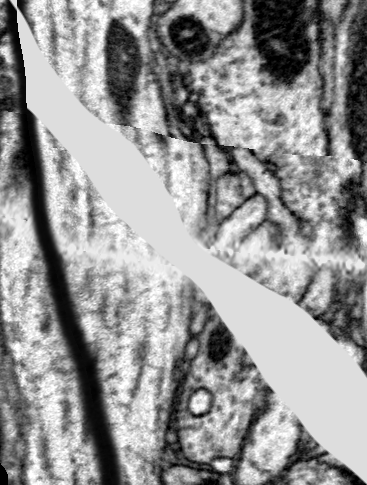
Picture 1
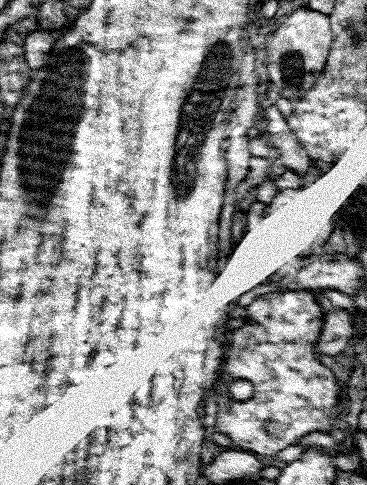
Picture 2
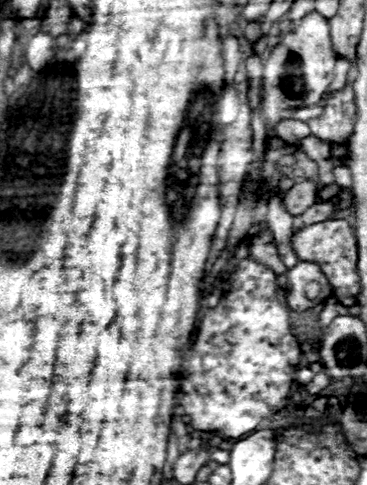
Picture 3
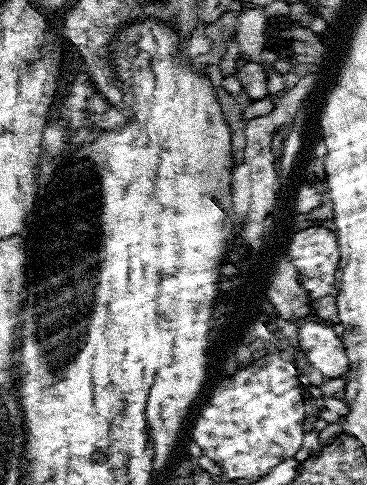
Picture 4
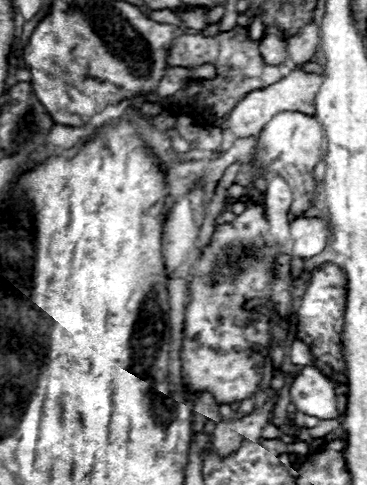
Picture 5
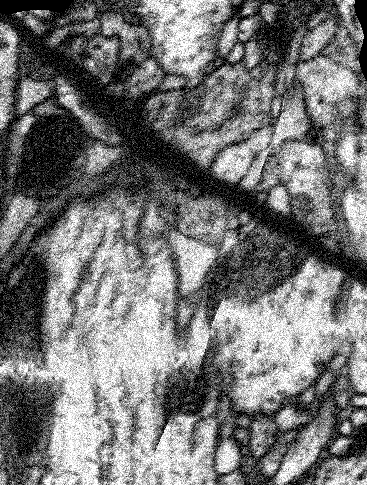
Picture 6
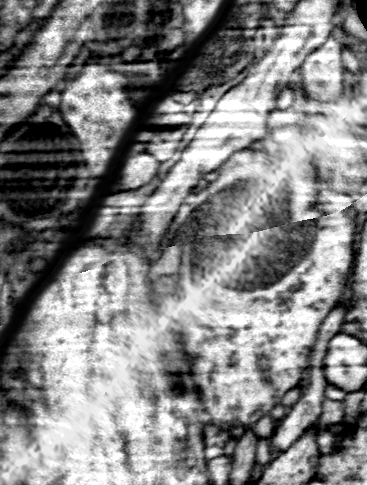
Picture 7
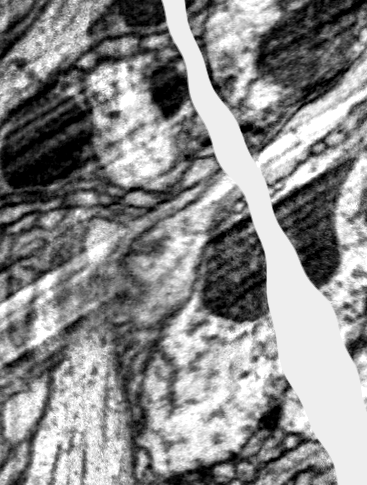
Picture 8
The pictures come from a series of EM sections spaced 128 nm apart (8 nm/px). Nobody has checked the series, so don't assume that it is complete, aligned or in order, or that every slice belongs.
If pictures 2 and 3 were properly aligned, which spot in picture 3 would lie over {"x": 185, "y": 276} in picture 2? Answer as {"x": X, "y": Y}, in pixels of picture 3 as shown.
{"x": 171, "y": 267}

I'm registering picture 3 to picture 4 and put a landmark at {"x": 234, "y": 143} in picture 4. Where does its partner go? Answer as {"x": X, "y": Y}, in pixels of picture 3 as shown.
{"x": 215, "y": 97}

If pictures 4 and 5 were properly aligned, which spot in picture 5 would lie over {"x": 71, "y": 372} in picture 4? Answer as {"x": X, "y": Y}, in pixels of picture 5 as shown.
{"x": 26, "y": 396}

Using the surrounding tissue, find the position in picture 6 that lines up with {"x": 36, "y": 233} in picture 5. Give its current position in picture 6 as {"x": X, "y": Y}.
{"x": 53, "y": 264}

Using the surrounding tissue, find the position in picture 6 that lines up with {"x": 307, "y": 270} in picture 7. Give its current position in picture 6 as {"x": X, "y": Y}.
{"x": 308, "y": 284}

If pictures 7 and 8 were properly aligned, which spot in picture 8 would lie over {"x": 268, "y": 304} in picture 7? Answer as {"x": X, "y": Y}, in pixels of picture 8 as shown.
{"x": 252, "y": 335}

